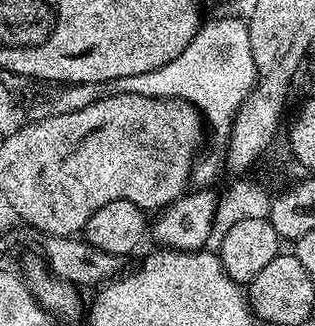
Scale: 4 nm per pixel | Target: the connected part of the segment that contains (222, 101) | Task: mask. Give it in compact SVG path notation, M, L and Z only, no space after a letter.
M214 19L211 23L210 20L203 22L180 57L168 61L168 65L160 69L119 79L116 87L121 93L136 93L157 99L182 99L193 105L209 130L211 127L216 134L226 137L256 86L259 78L257 69L250 48L249 26L243 20L241 23L238 19Z

